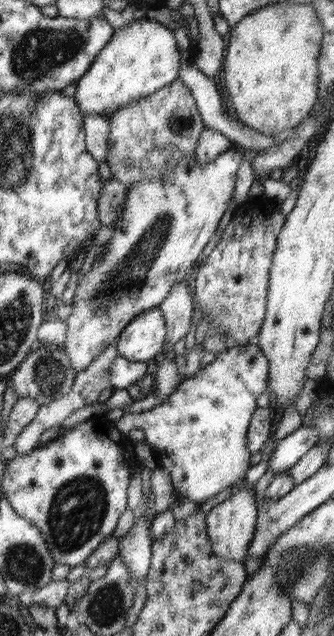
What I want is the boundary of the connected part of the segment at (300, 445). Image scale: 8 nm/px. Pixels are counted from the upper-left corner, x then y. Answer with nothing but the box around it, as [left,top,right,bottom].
[267,425,318,475]

